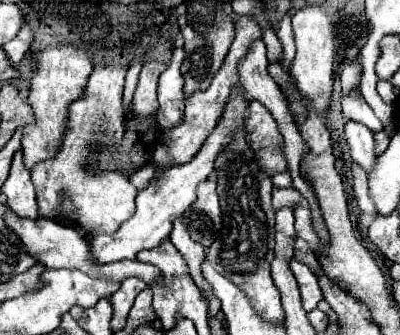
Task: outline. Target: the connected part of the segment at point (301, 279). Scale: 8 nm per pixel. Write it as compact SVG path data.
M292 260L290 262L290 268L298 280L298 286L300 286L300 294L302 294L302 304L304 304L304 310L310 312L318 306L318 302L322 300L322 292L320 292L320 286L318 286L318 280L316 276L312 274L310 268L306 268L306 264L302 262L296 262Z

